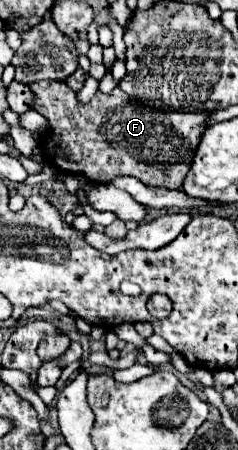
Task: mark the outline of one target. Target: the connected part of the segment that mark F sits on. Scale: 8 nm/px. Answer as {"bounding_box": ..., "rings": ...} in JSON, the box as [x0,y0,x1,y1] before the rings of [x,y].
{"bounding_box":[31,80,207,188],"rings":[[[41,80],[31,84],[35,92],[35,110],[41,112],[49,120],[49,134],[41,136],[41,152],[47,164],[55,166],[57,170],[71,172],[71,174],[85,174],[89,182],[107,184],[113,176],[135,176],[149,186],[161,188],[181,188],[183,176],[187,174],[193,154],[197,150],[199,138],[205,130],[207,112],[199,114],[183,114],[183,112],[163,112],[149,106],[143,106],[131,100],[121,88],[113,88],[109,94],[97,92],[89,104],[77,102],[77,92],[73,92],[65,82],[59,80]]]}

